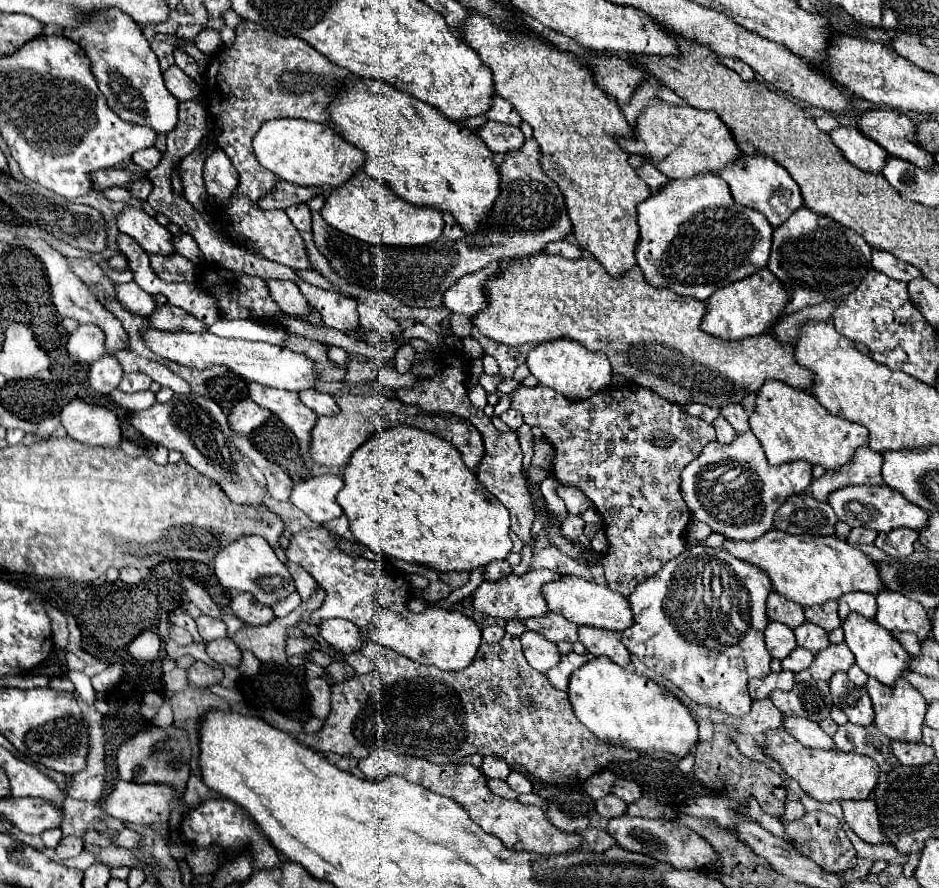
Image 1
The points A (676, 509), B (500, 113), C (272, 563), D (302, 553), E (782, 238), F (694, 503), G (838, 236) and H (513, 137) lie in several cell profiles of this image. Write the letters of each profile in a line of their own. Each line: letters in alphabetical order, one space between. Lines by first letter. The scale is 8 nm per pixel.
A
B
C
D
E G
F
H

